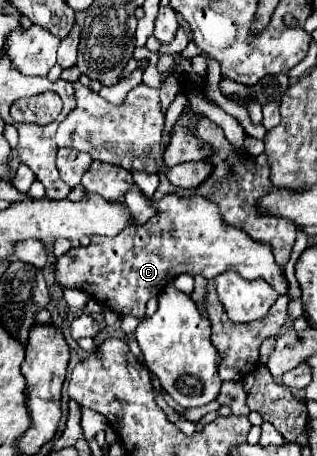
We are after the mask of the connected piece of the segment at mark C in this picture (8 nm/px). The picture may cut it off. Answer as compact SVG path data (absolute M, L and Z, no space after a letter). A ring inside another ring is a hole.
M166 195L154 207L158 213L144 225L128 225L114 239L92 237L88 247L72 247L56 261L56 281L62 287L86 291L118 315L134 317L142 317L148 299L158 297L182 273L214 279L218 273L234 269L244 279L264 279L276 293L288 293L288 281L274 259L272 247L226 225L212 201L198 195Z

